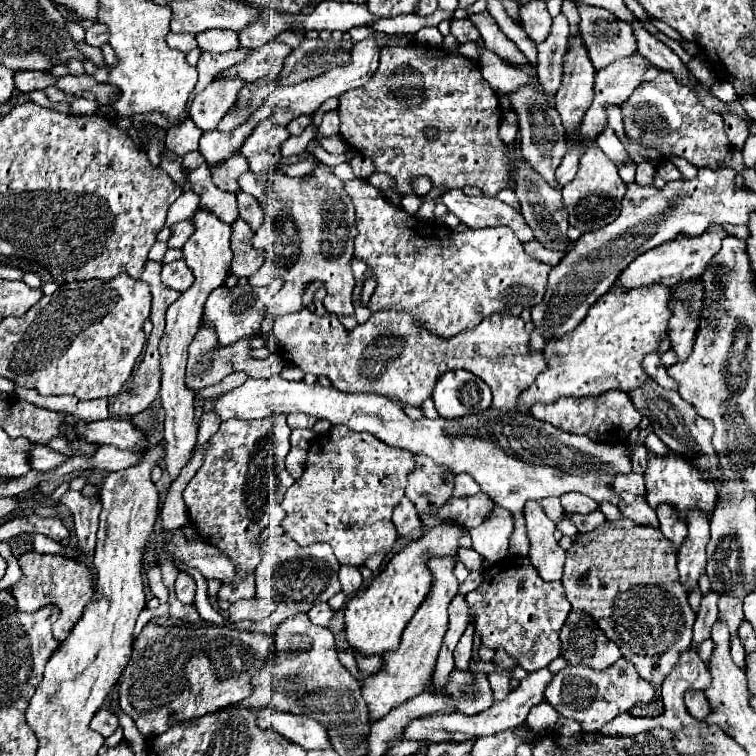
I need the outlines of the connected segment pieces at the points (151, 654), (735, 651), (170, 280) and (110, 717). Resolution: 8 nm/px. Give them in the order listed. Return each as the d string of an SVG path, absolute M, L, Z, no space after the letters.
M145 624L141 634L135 638L135 646L133 646L133 654L131 654L131 662L127 664L127 668L123 670L121 674L121 684L119 684L119 704L121 704L121 710L125 714L129 714L135 722L135 726L139 728L139 732L143 736L151 736L151 734L161 734L163 730L167 730L167 726L171 722L181 722L183 718L197 718L197 716L203 716L207 712L215 712L223 706L229 706L229 704L237 704L245 698L249 698L253 694L253 684L251 684L251 678L267 664L267 660L273 660L275 658L275 636L273 634L265 634L265 632L237 632L237 630L231 630L227 626L209 626L209 628L181 628L181 626L157 626L157 624Z
M737 636L731 640L731 656L733 656L733 662L739 664L741 670L745 670L745 656L747 654L745 654L745 650L743 650L743 646L741 646L741 642L739 642Z
M175 260L171 264L163 264L161 280L165 286L177 292L185 292L193 282L193 274L191 274L191 268L183 260Z
M101 708L95 716L93 716L93 720L91 720L91 730L95 730L95 732L99 732L103 738L107 738L107 736L111 736L115 730L117 730L117 726L119 726L119 722L117 722L117 716L109 710L109 708Z

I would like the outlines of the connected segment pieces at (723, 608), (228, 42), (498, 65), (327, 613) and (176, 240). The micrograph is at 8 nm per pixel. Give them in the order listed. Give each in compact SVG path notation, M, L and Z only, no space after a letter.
M719 598L717 622L725 622L729 626L729 634L735 636L739 624L743 622L743 602L739 602L737 598Z
M209 30L209 32L199 34L197 42L203 52L223 54L223 52L239 48L239 34L233 30L227 30L227 32L225 30Z
M479 40L479 44L481 44L481 60L479 60L481 74L497 94L513 94L525 84L529 84L529 74L525 70L505 64L497 54L493 54L483 46L483 40Z
M319 604L319 606L313 606L307 614L309 614L313 624L317 624L317 626L329 626L333 610L327 604Z
M183 220L171 226L171 238L167 240L169 248L183 248L183 242L187 242L187 238L191 236L191 220Z

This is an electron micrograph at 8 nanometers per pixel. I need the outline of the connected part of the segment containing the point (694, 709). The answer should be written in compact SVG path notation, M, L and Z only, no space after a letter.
M689 690L685 694L685 706L687 706L687 712L691 712L691 716L695 716L697 720L703 720L711 714L711 706L707 702L707 696L701 690Z

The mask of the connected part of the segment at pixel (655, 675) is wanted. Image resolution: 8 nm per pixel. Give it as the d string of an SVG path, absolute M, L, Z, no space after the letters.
M621 518L619 522L605 520L567 550L561 582L573 612L589 614L605 632L605 636L619 646L623 658L633 662L637 674L645 678L659 694L665 676L675 668L681 652L691 646L695 622L695 612L687 602L687 590L683 590L683 584L679 582L677 554L671 550L671 544L667 544L667 538L661 534L661 530L651 526L635 526L635 522L627 518Z

